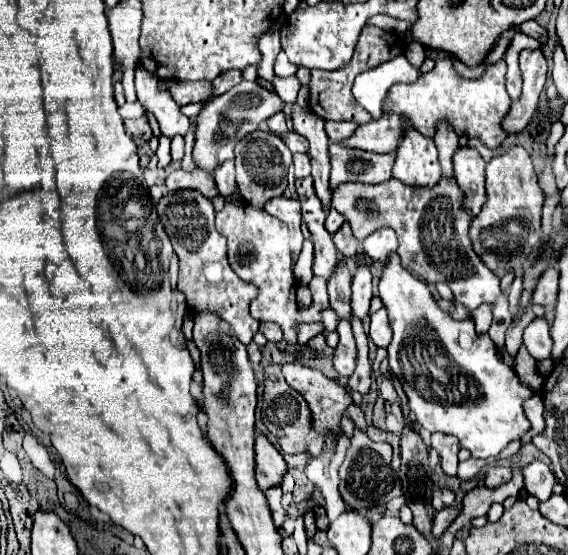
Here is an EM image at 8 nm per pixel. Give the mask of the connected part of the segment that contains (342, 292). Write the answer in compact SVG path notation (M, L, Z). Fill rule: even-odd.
M340 260L328 278L330 308L340 316L350 320L350 270L344 260Z

